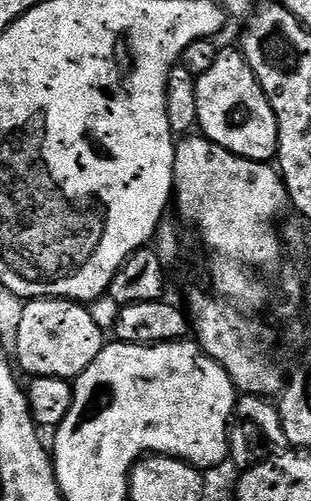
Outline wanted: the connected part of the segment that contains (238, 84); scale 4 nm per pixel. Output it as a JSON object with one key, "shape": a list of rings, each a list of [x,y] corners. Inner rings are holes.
{"shape":[[[221,51],[220,56],[196,81],[199,131],[218,146],[251,160],[271,161],[276,155],[278,122],[274,110],[250,66],[239,51]]]}

